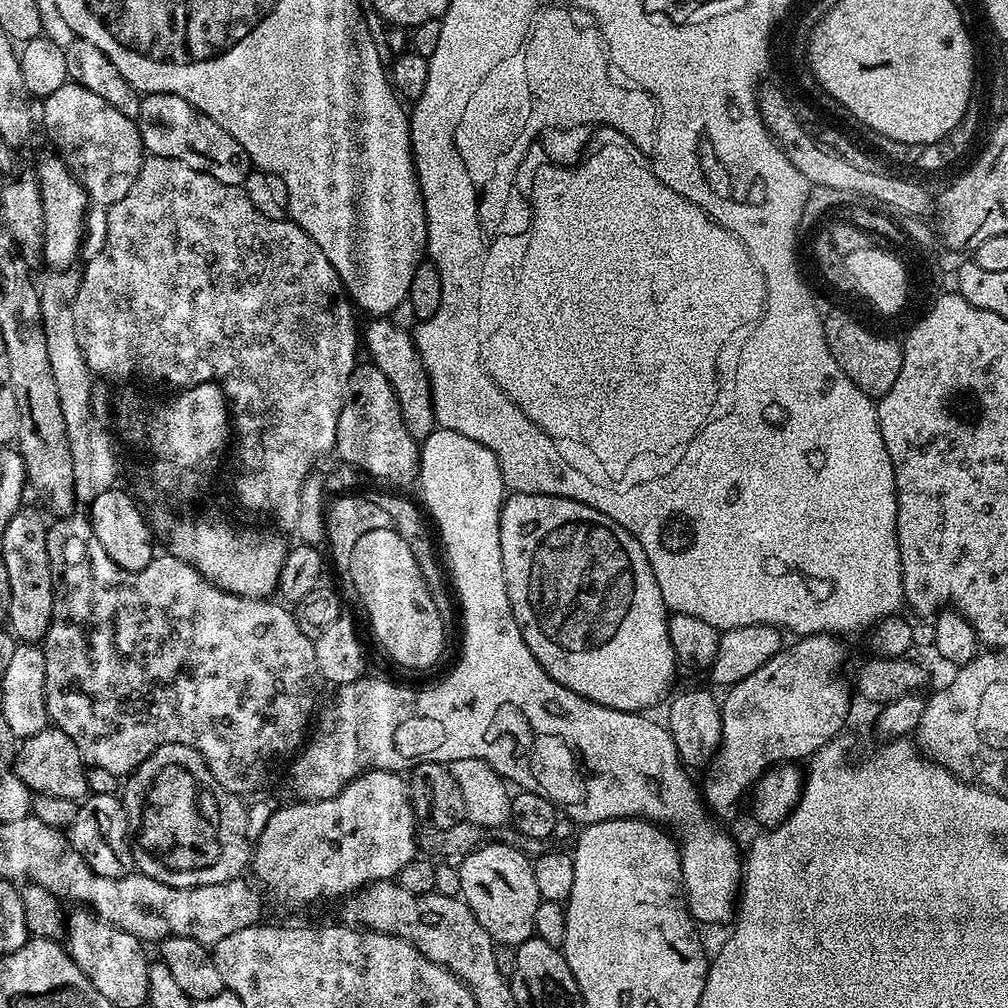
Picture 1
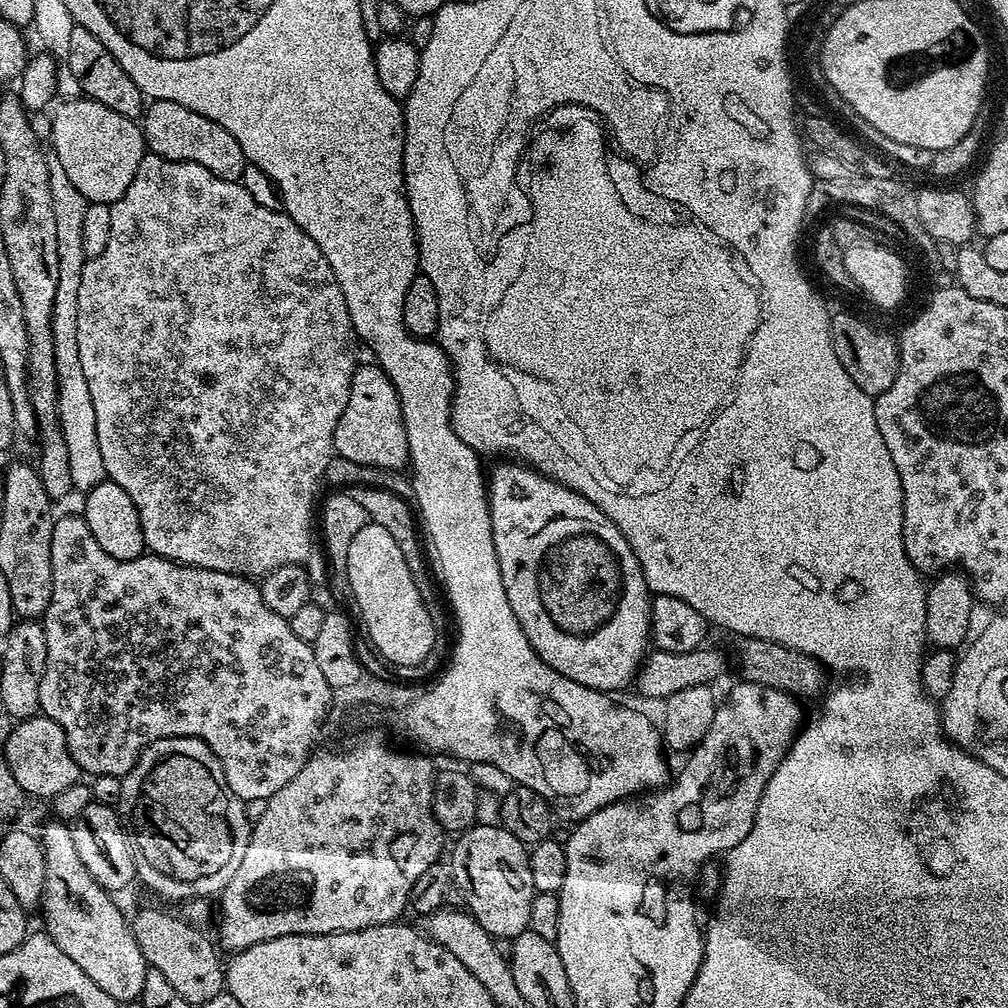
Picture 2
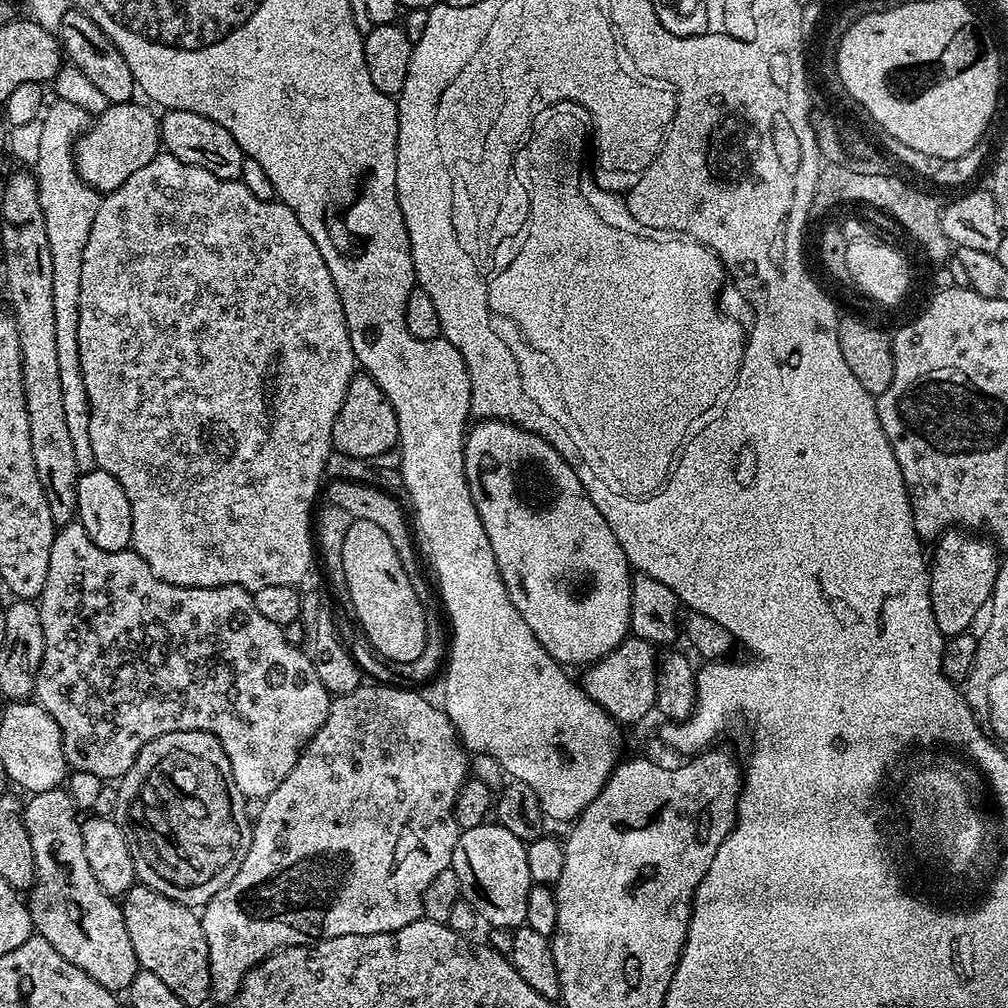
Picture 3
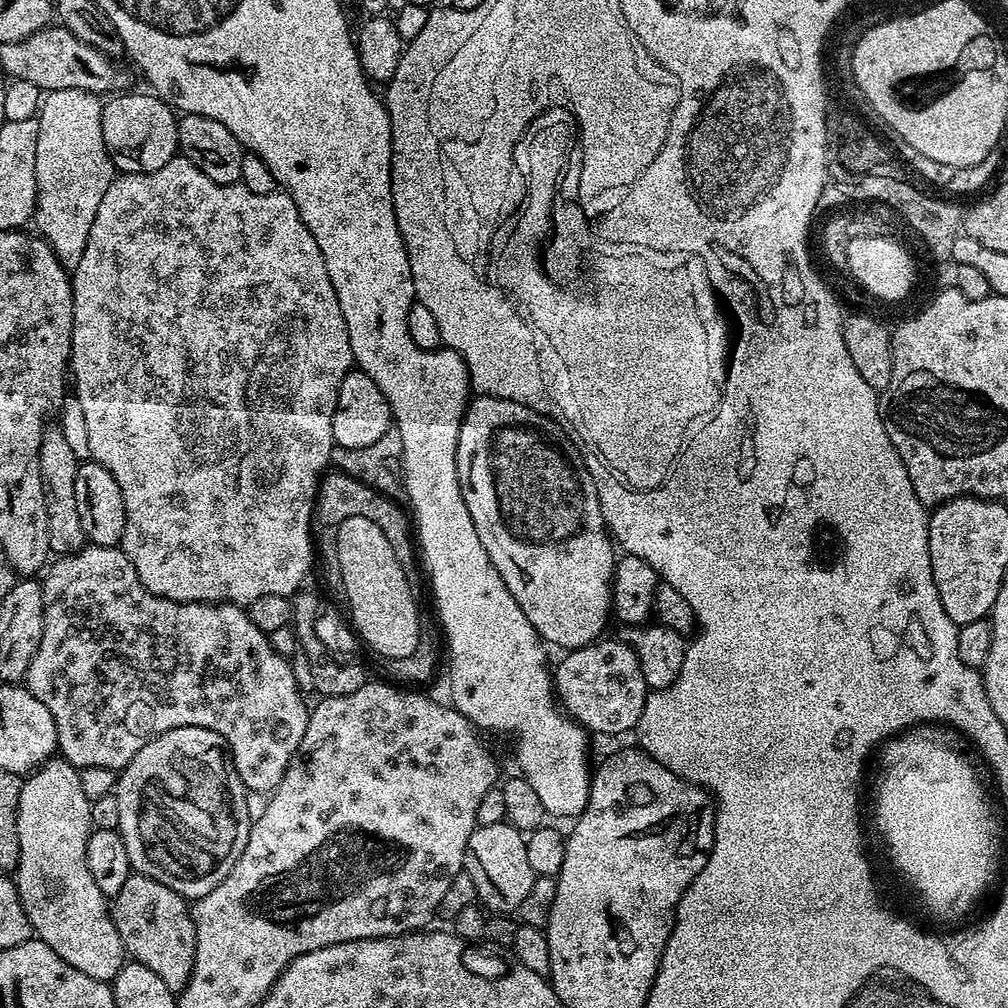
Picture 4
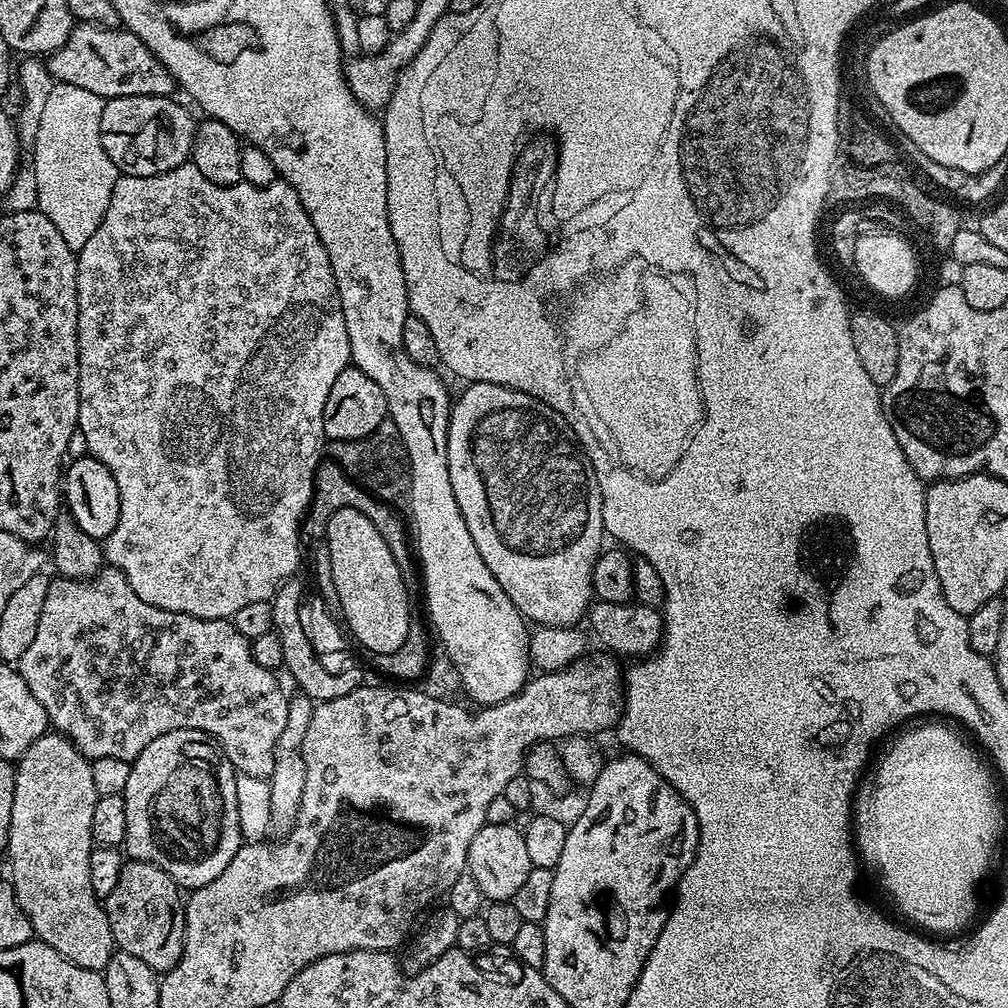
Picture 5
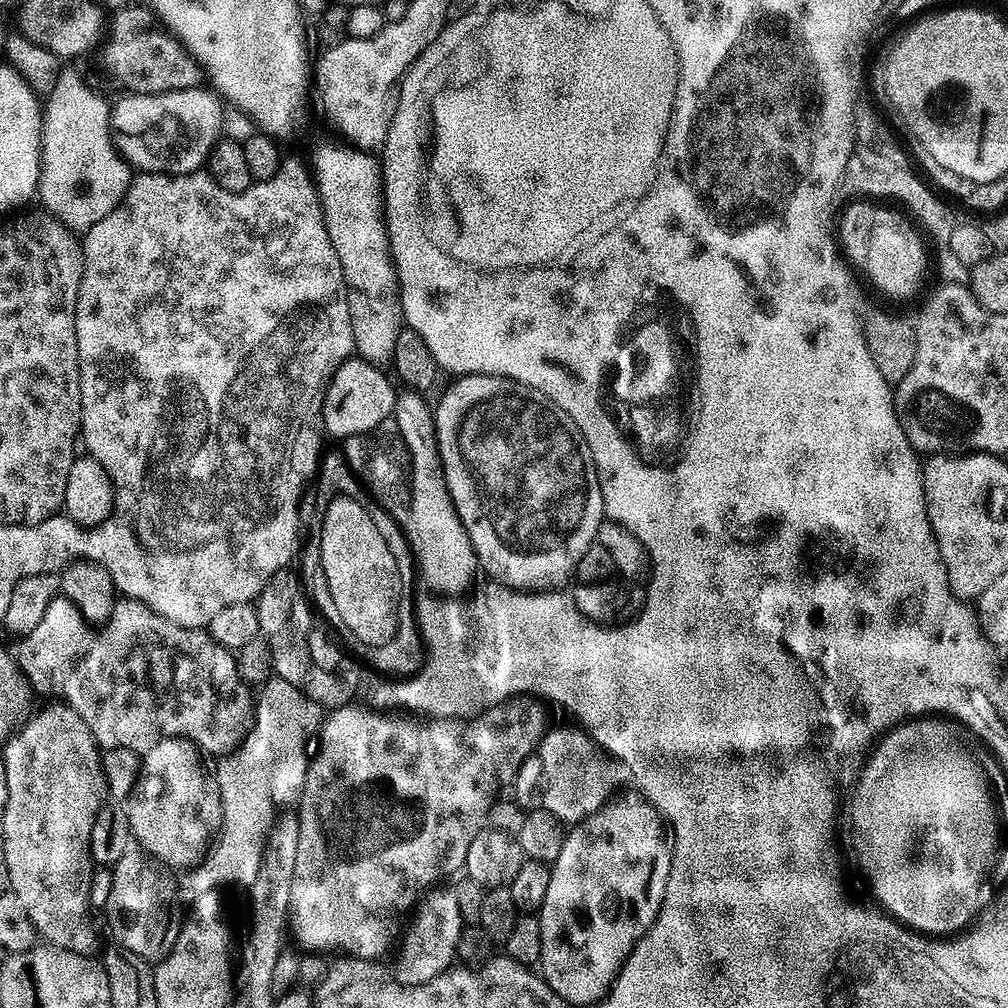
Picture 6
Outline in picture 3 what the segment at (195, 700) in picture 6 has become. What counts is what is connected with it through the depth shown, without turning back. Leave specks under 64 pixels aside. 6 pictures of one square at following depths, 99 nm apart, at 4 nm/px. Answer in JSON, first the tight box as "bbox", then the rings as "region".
{"bbox":[34,522,333,798],"region":[[[78,522],[57,527],[54,546],[50,546],[50,571],[46,574],[46,586],[38,598],[38,607],[44,635],[44,653],[42,666],[38,666],[34,700],[44,707],[54,722],[58,722],[69,769],[87,770],[90,774],[98,774],[102,781],[116,782],[128,773],[140,751],[154,742],[154,738],[175,732],[208,732],[218,738],[218,742],[222,742],[222,750],[226,750],[226,758],[230,758],[230,770],[238,790],[242,790],[244,797],[253,795],[264,798],[282,786],[282,778],[294,770],[301,752],[314,738],[314,734],[318,734],[322,722],[326,722],[328,717],[333,697],[326,686],[322,686],[322,678],[318,678],[318,670],[313,666],[311,656],[307,656],[299,644],[286,642],[283,627],[270,622],[270,618],[265,618],[256,609],[252,593],[236,584],[213,588],[174,586],[158,578],[158,574],[146,566],[137,552],[111,552],[102,550],[102,546],[94,546]]]}

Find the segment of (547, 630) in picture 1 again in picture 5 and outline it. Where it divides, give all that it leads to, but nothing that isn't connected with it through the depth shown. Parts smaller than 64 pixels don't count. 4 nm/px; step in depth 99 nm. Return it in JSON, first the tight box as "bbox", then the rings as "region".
{"bbox":[448,382,606,628],"region":[[[490,382],[469,383],[465,388],[468,389],[460,397],[458,395],[455,397],[452,413],[448,419],[448,469],[450,486],[454,486],[454,498],[458,502],[458,510],[462,510],[462,518],[466,518],[466,530],[470,530],[470,538],[474,538],[474,546],[478,546],[478,554],[482,554],[482,562],[486,562],[490,574],[498,578],[498,586],[506,590],[506,598],[514,602],[514,606],[525,618],[529,621],[534,620],[535,625],[553,628],[579,625],[593,603],[592,571],[596,559],[599,558],[606,544],[606,529],[602,522],[602,498],[592,464],[576,439],[576,431],[568,425],[566,418],[562,418],[562,414],[558,414],[558,410],[546,406],[546,402],[530,394],[522,394],[522,390],[514,390]]]}

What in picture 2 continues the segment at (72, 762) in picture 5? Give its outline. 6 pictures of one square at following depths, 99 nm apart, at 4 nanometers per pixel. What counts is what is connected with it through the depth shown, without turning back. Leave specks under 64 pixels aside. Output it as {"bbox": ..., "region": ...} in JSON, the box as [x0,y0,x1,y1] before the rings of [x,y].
{"bbox":[38,818,149,1002],"region":[[[55,818],[49,821],[38,832],[46,860],[43,931],[58,946],[58,950],[67,954],[79,966],[82,974],[94,982],[94,986],[106,990],[110,998],[121,1002],[139,1000],[149,967],[146,958],[142,958],[142,950],[138,950],[129,917],[120,913],[119,906],[112,901],[115,899],[102,886],[98,886],[90,870],[82,866],[71,827]]]}

